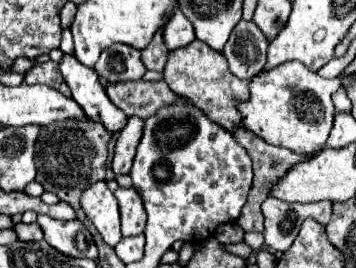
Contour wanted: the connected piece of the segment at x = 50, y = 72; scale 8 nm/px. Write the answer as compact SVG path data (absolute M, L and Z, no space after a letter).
M54 61L34 65L30 71L26 71L24 83L46 83L46 85L56 87L60 93L70 95L70 89L66 87L66 81L58 69L58 63L54 63Z

